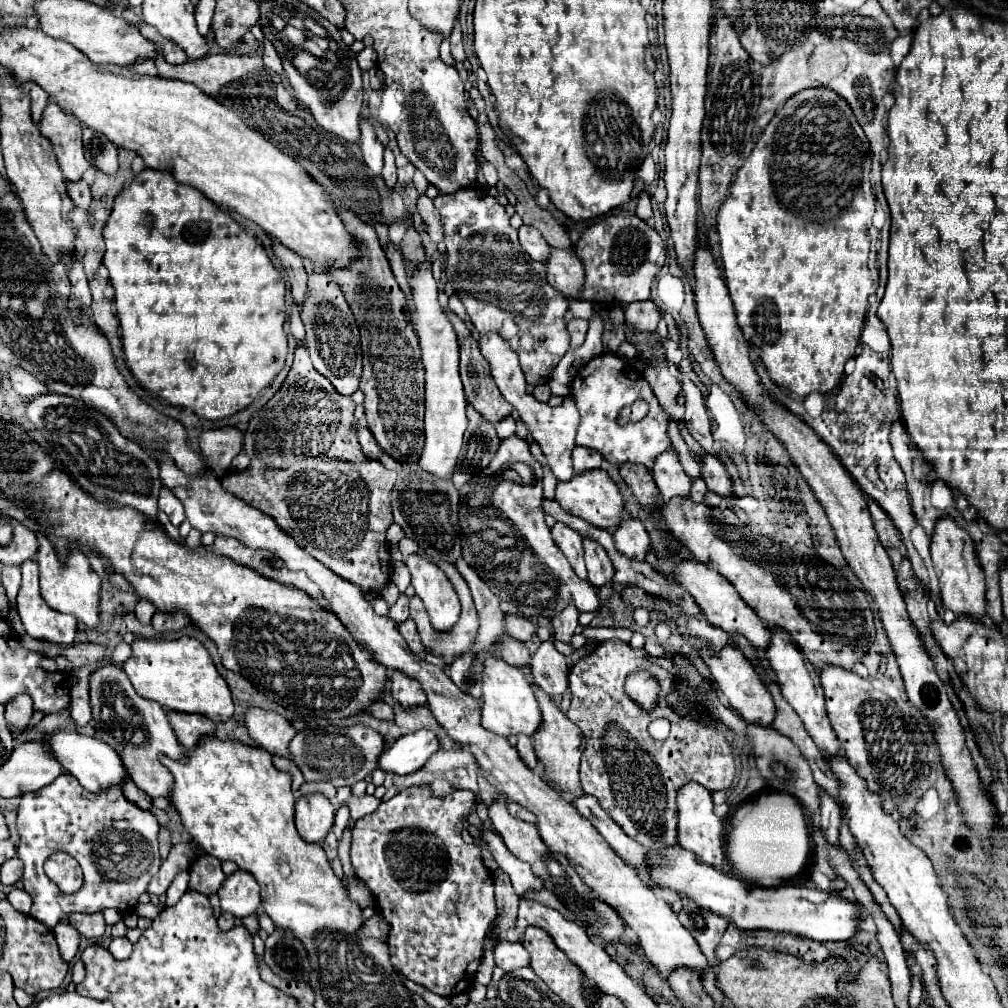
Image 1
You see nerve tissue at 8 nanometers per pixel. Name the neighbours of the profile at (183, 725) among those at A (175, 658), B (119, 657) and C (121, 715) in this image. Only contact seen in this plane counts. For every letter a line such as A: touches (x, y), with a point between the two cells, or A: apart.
A: touches (190, 713)
B: apart
C: touches (173, 731)

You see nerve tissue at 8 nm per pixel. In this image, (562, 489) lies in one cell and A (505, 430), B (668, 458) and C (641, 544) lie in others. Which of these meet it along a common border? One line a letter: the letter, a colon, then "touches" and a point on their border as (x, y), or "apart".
A: apart
B: apart
C: touches (618, 524)

